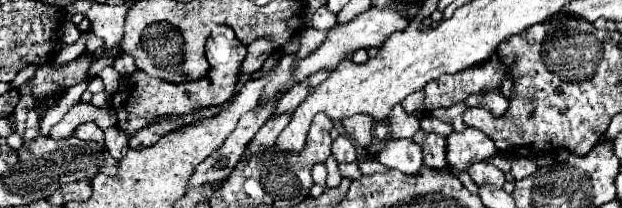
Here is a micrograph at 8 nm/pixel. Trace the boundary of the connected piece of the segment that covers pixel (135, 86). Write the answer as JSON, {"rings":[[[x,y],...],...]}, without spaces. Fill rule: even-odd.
{"rings":[[[217,25],[215,31],[209,35],[205,45],[205,57],[209,61],[209,71],[199,81],[189,83],[167,83],[157,77],[149,77],[145,71],[135,71],[133,75],[127,75],[121,79],[121,85],[111,95],[111,109],[117,115],[117,127],[123,129],[127,135],[135,135],[139,129],[153,125],[159,117],[165,115],[189,115],[197,109],[223,105],[233,99],[235,85],[239,81],[239,67],[247,55],[247,49],[243,43],[235,37],[233,29],[227,25]]]}

